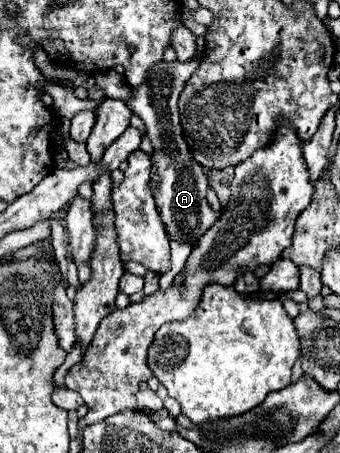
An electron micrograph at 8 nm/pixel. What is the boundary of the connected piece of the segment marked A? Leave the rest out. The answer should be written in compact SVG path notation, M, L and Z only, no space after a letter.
M199 56L191 58L189 62L157 62L151 70L147 80L131 92L129 108L133 114L137 114L145 126L147 136L153 142L153 154L151 162L157 164L159 170L159 186L155 192L155 202L161 214L161 220L167 228L167 234L177 242L189 242L195 244L209 226L213 226L219 220L219 212L213 212L213 208L207 204L207 174L201 164L197 164L191 156L191 150L183 138L183 128L179 124L179 110L177 100L179 94L189 80L189 76L199 68Z

